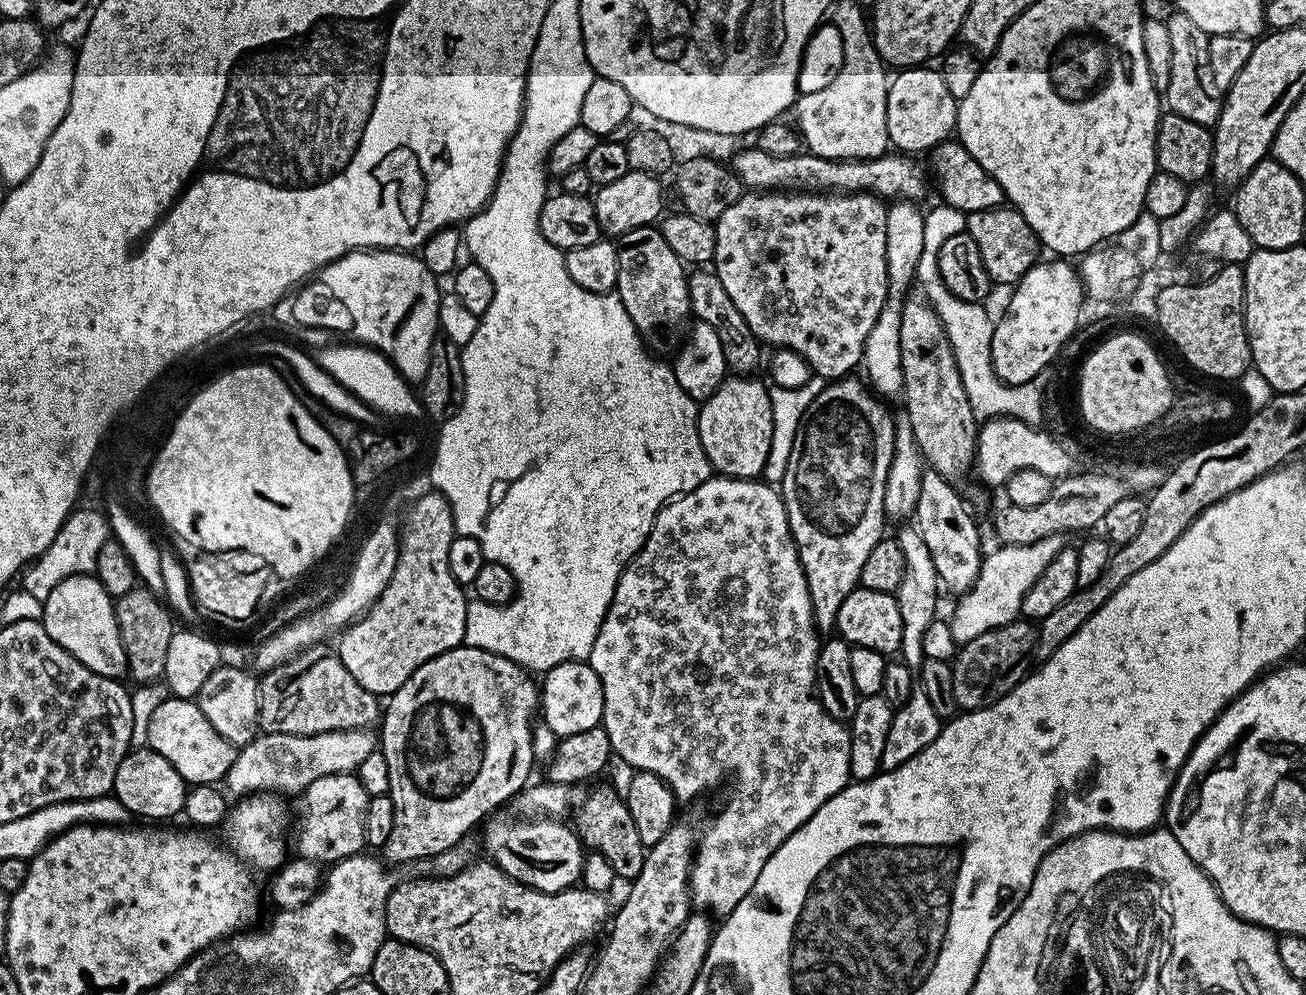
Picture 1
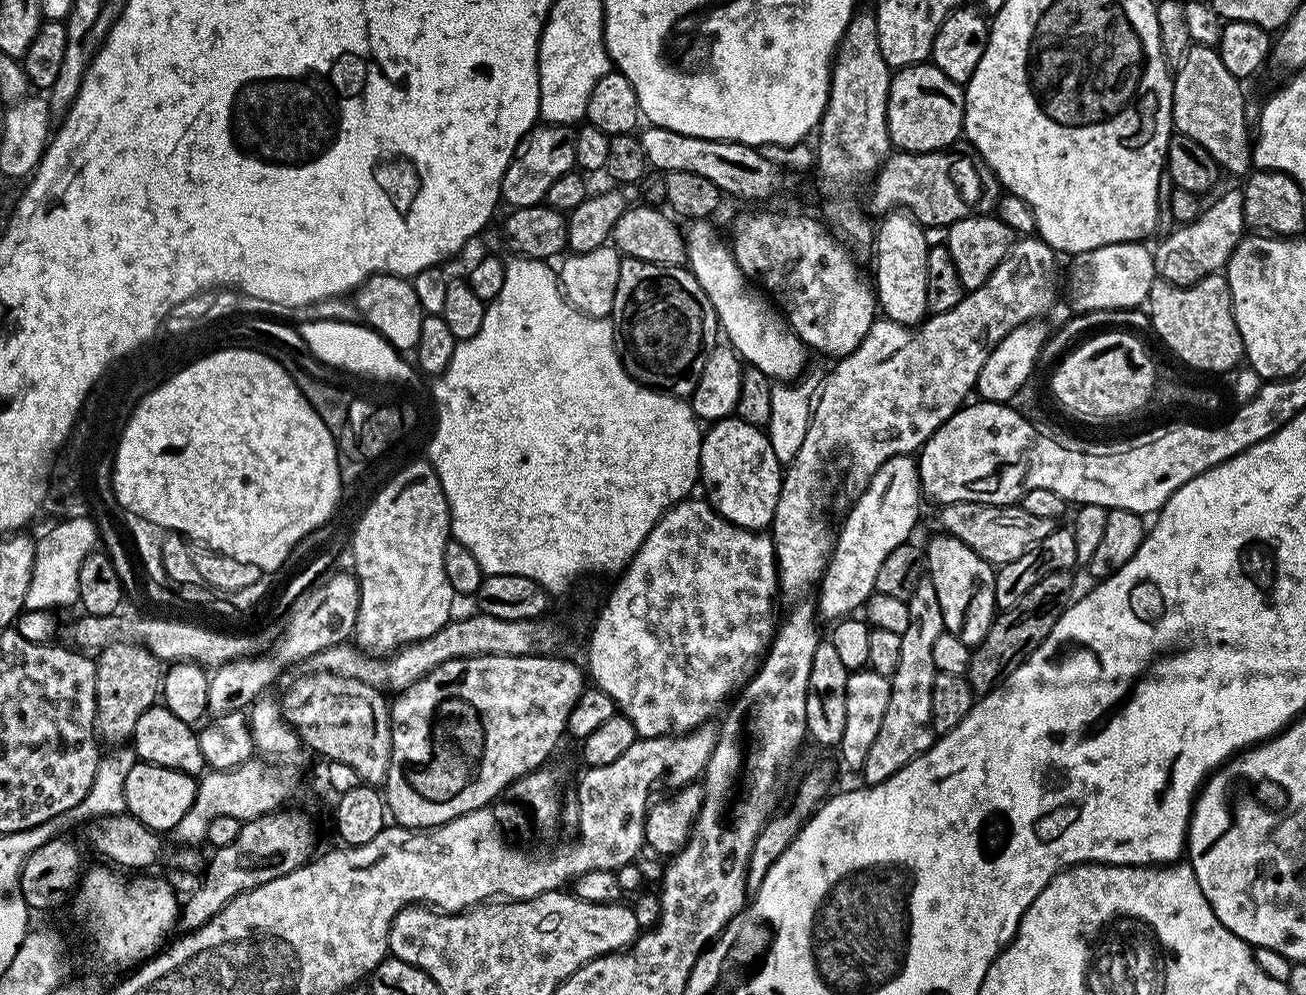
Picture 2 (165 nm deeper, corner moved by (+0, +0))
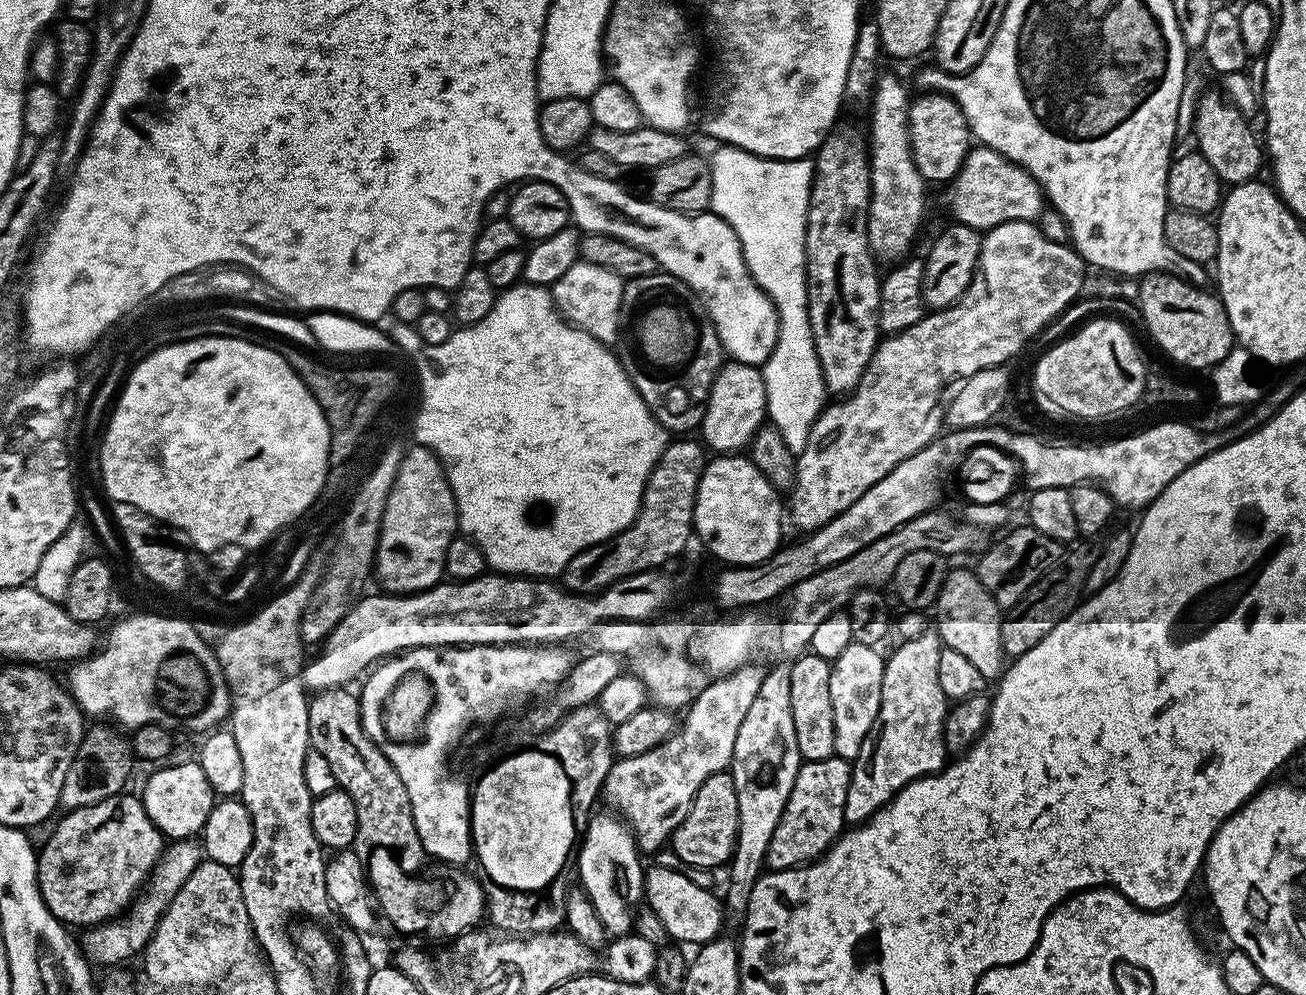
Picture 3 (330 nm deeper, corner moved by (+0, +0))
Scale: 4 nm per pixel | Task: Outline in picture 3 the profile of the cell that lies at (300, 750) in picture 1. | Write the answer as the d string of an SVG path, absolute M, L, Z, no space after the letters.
M187 839L169 843L164 849L163 856L160 857L159 864L156 865L156 871L150 877L150 889L152 888L152 892L145 891L127 909L123 918L117 918L99 926L89 927L85 931L88 933L82 936L82 947L85 956L88 957L93 965L120 964L123 960L130 959L135 952L136 955L143 953L153 930L156 929L157 922L160 921L160 915L168 909L172 896L178 894L182 884L190 878L192 871L200 864L202 859L201 845L192 843L196 842Z

